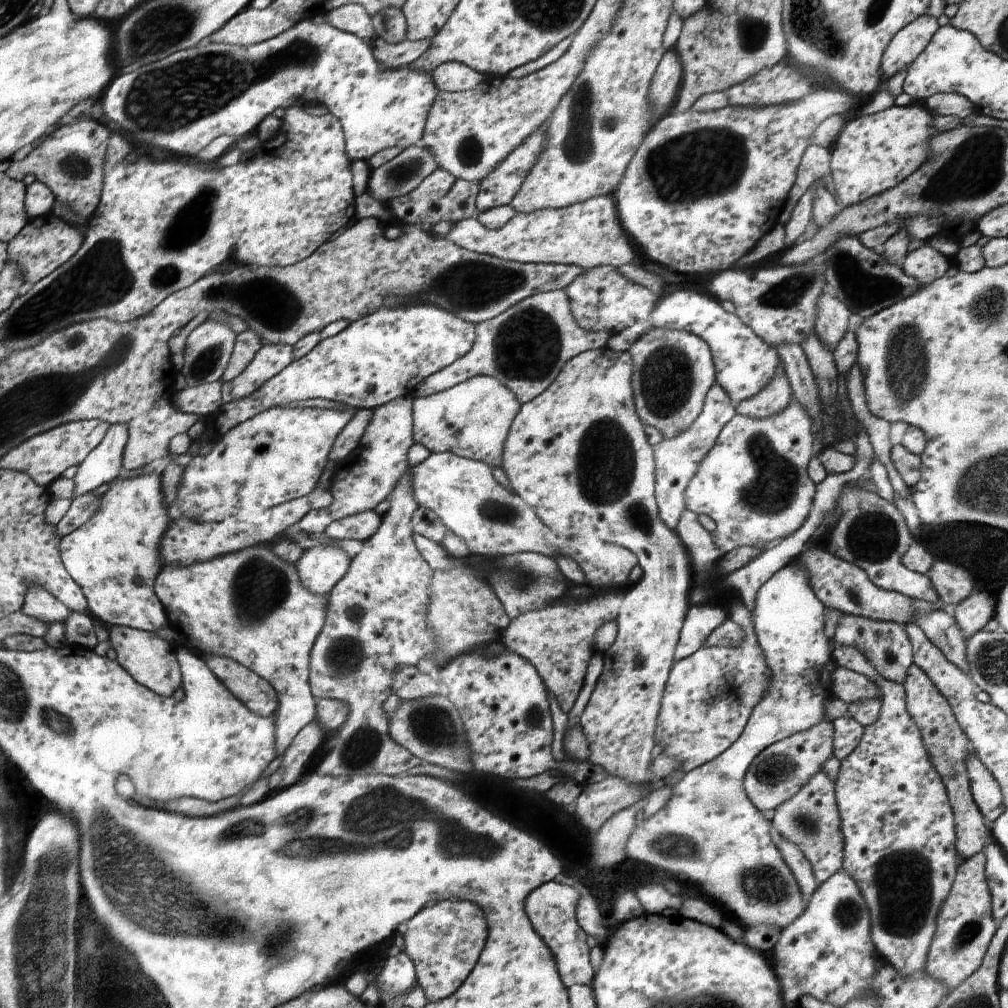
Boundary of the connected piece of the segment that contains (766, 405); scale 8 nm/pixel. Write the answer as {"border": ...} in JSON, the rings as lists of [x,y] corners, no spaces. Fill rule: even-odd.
{"border":[[[784,368],[760,392],[739,402],[735,412],[753,419],[765,419],[778,414],[792,403],[792,389]]]}

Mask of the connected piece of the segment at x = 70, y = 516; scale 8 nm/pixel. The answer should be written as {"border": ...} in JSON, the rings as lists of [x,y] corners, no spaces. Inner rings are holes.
{"border":[[[91,493],[76,495],[71,500],[68,512],[57,524],[57,531],[63,537],[82,526],[98,509],[101,498]]]}

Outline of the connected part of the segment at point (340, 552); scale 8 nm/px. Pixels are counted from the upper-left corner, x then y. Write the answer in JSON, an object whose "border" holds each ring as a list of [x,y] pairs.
{"border":[[[329,542],[303,552],[295,566],[300,580],[308,590],[318,595],[328,595],[352,564],[344,550]]]}

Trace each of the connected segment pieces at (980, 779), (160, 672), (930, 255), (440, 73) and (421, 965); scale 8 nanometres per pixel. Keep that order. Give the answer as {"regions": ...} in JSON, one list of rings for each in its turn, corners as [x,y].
{"regions":[[[[973,752],[966,758],[966,766],[974,802],[987,823],[992,824],[1006,809],[1001,788],[993,774]]],[[[104,625],[108,631],[109,643],[117,652],[116,662],[142,686],[163,697],[171,697],[174,691],[182,687],[182,675],[174,653],[175,645],[168,644],[156,633],[123,627]]],[[[927,242],[912,252],[908,251],[899,265],[909,277],[914,277],[928,285],[942,278],[952,262]]],[[[448,61],[434,69],[430,76],[438,86],[439,91],[464,92],[472,90],[484,81],[482,73],[465,64]]],[[[450,898],[428,904],[420,913],[408,920],[406,932],[403,934],[405,953],[414,963],[417,984],[422,987],[428,1002],[444,1000],[461,988],[480,960],[488,934],[489,926],[484,911],[476,903],[462,899]]]]}

